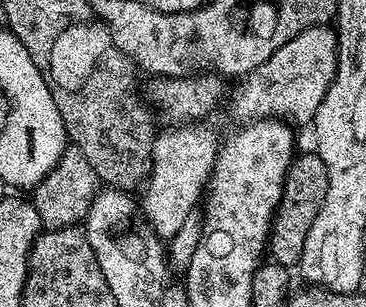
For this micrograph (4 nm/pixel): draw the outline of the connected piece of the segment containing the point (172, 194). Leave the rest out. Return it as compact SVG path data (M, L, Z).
M185 123L169 128L170 131L161 132L152 144L152 170L142 186L144 198L139 198L138 205L144 220L162 239L178 235L182 223L186 223L191 213L197 212L208 188L208 176L216 162L218 140L215 131L204 124L208 123Z

